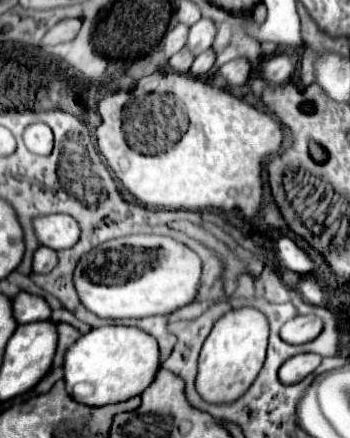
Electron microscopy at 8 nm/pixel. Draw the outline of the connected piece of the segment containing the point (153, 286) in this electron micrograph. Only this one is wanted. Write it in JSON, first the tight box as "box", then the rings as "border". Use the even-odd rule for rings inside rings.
{"box":[74,234,202,318],"border":[[[138,234],[134,236],[134,250],[146,252],[156,250],[158,260],[144,270],[140,278],[128,280],[124,284],[94,284],[90,274],[90,262],[80,262],[74,272],[74,286],[78,290],[80,302],[100,318],[146,318],[146,316],[164,316],[178,310],[178,306],[186,306],[194,300],[200,288],[202,276],[202,260],[196,252],[192,252],[182,242],[168,238],[168,236],[152,236],[152,234]]]}

